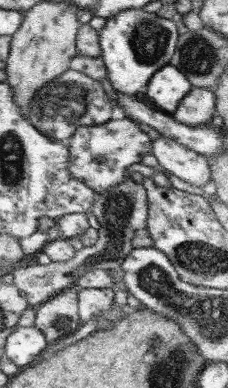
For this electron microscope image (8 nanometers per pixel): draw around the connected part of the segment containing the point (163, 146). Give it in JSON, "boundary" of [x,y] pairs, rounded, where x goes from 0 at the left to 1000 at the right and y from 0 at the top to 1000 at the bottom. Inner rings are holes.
{"boundary":[[[715,348],[667,363],[667,397],[741,446],[882,485],[912,487],[930,477],[930,438],[908,402]]]}

